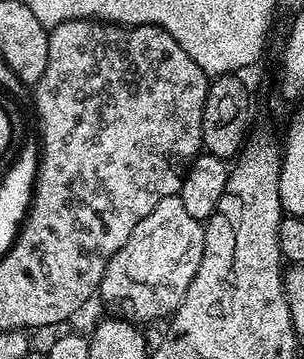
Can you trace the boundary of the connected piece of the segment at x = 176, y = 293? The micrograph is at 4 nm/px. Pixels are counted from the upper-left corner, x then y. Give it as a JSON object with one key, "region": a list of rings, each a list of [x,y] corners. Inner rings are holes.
{"region":[[[180,194],[163,197],[163,201],[159,201],[159,205],[155,205],[155,209],[151,209],[151,213],[147,213],[147,217],[139,221],[139,225],[135,225],[131,237],[127,237],[127,245],[123,245],[123,249],[119,249],[119,253],[111,257],[101,278],[99,299],[118,307],[122,316],[141,325],[153,323],[156,319],[168,320],[169,316],[179,309],[187,288],[190,287],[191,281],[195,281],[195,273],[199,273],[204,244],[205,223],[187,213]]]}

